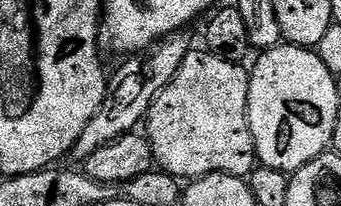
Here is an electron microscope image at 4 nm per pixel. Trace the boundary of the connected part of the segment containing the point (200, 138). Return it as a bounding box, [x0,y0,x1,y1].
[143,52,258,180]

